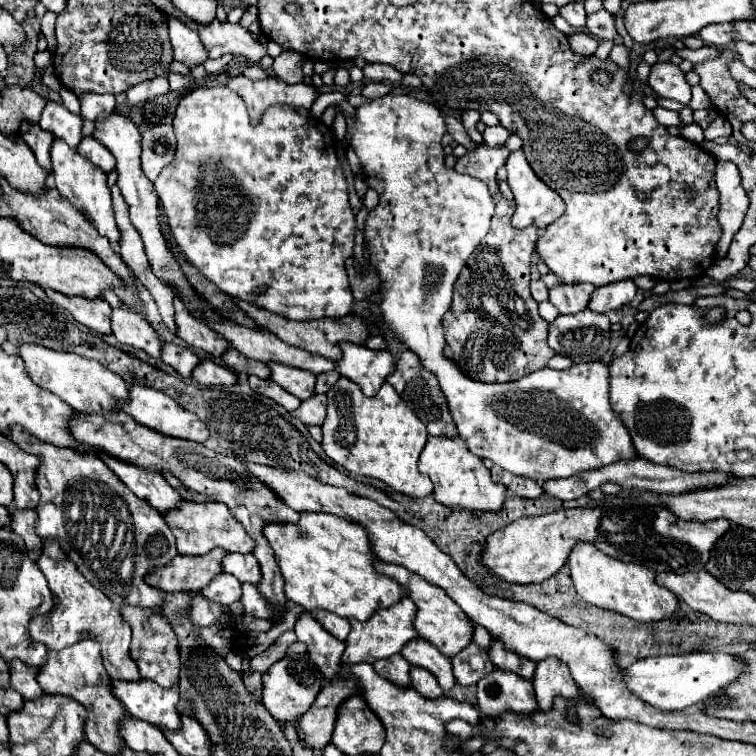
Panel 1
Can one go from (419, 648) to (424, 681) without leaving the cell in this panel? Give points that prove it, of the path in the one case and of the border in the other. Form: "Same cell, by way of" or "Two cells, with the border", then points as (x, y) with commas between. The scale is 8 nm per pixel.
Two cells, with the border (412, 666), (424, 668), (425, 671), (431, 672), (436, 677), (437, 683), (440, 685), (440, 688), (442, 688), (442, 690), (445, 693)

